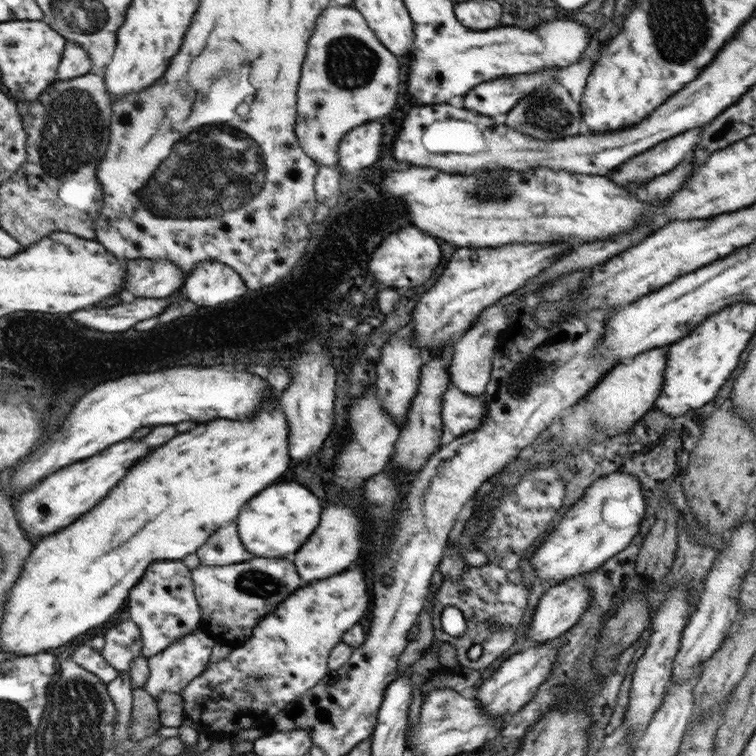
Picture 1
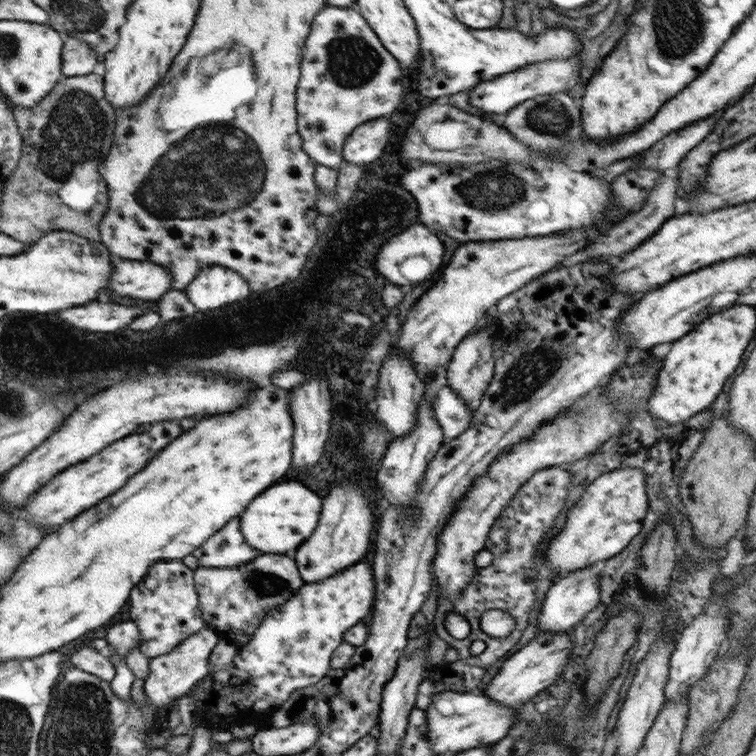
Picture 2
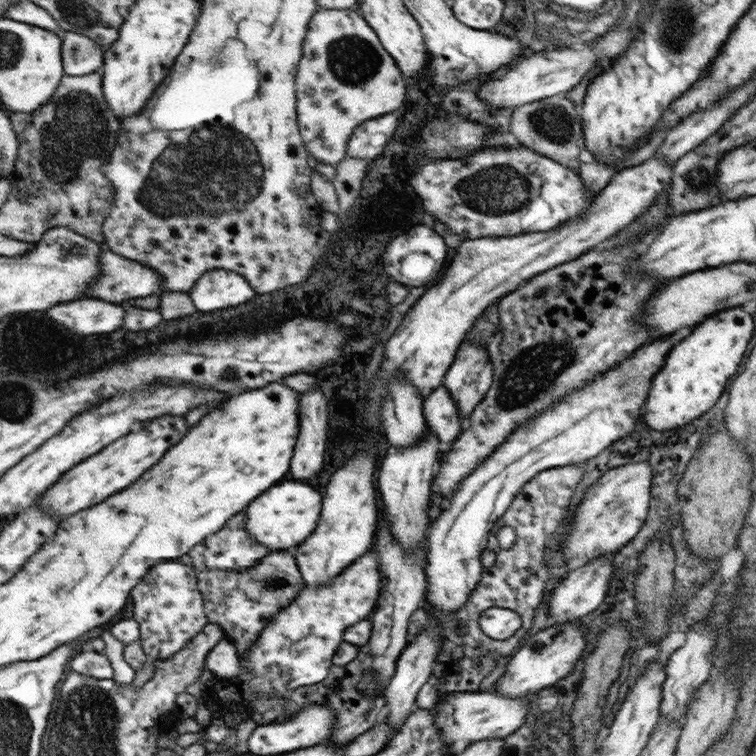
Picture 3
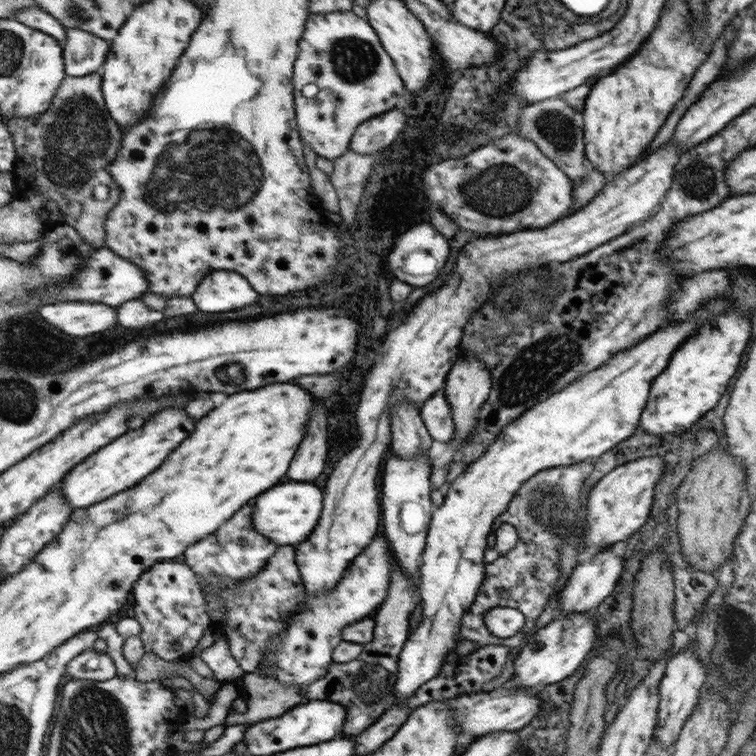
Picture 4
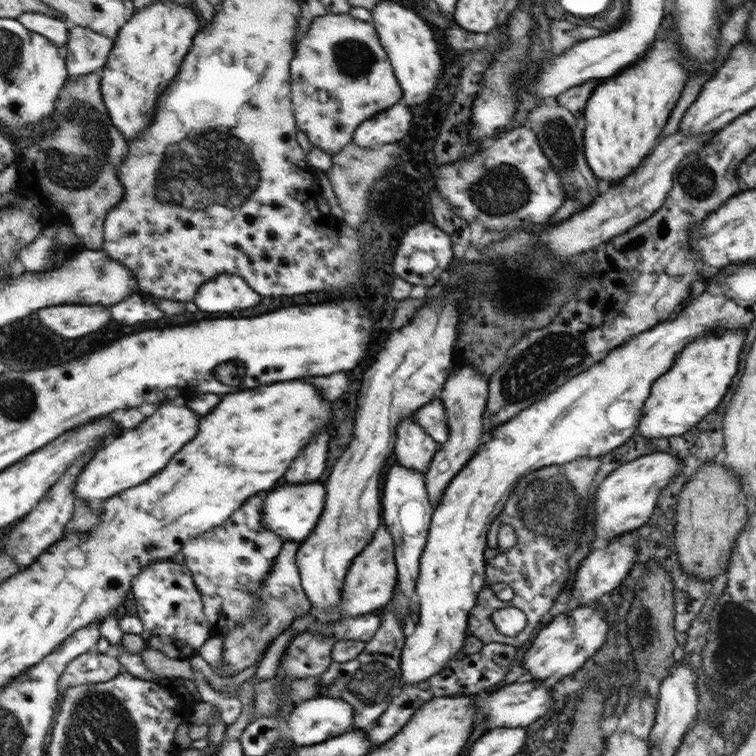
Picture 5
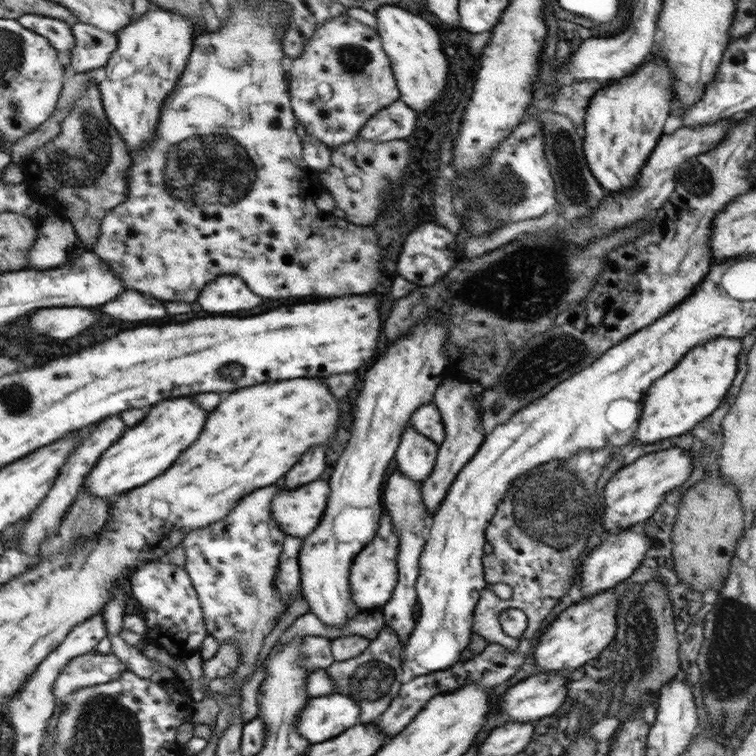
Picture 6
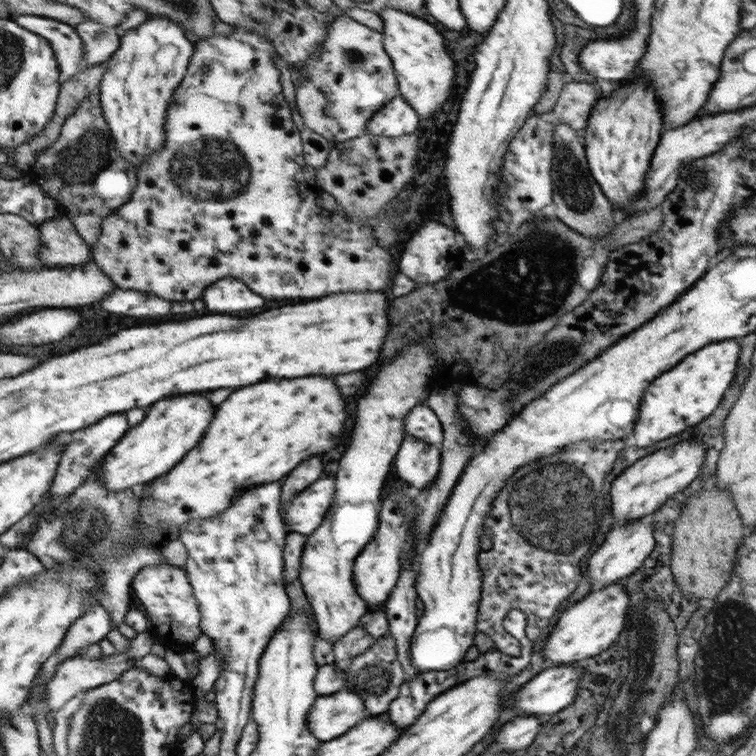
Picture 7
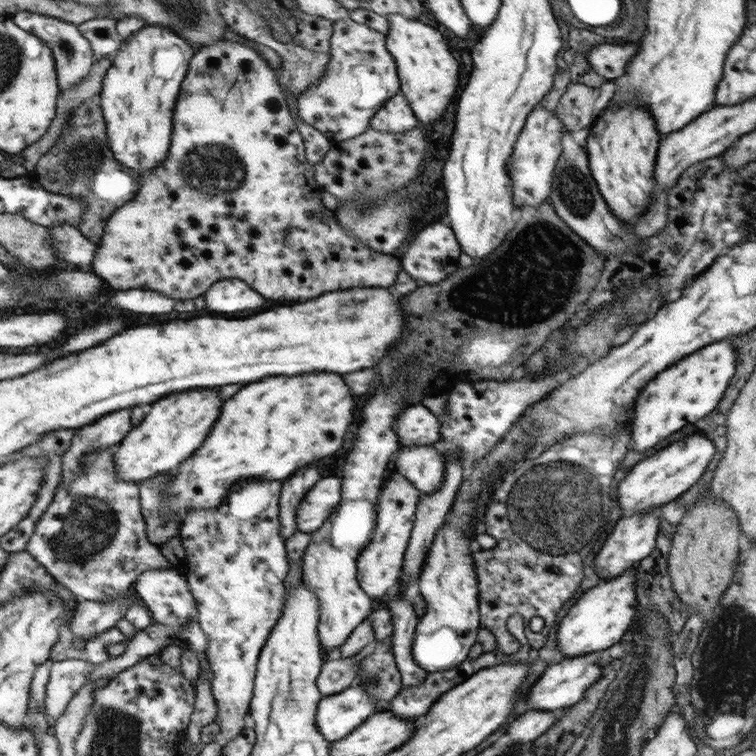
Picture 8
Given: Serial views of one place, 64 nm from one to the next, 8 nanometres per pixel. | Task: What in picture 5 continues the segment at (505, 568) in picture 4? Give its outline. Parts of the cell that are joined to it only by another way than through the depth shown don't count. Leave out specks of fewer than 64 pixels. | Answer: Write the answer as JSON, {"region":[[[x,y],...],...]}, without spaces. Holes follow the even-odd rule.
{"region":[[[603,456],[579,457],[571,464],[541,467],[516,482],[513,492],[509,493],[509,500],[491,522],[487,534],[487,546],[497,548],[496,532],[507,524],[515,532],[515,545],[505,551],[497,551],[495,557],[485,562],[484,579],[487,584],[480,590],[469,614],[465,635],[477,637],[483,645],[501,643],[518,647],[529,643],[541,628],[545,628],[545,622],[549,622],[549,610],[557,606],[557,598],[561,598],[561,594],[573,587],[581,562],[589,556],[589,550],[593,550],[593,542],[597,542],[595,498],[601,466],[605,466]],[[493,583],[510,586],[513,597],[509,601],[497,599],[490,589]],[[506,606],[521,610],[527,621],[525,628],[513,637],[501,634],[501,628],[497,628],[493,620],[493,614]]]}

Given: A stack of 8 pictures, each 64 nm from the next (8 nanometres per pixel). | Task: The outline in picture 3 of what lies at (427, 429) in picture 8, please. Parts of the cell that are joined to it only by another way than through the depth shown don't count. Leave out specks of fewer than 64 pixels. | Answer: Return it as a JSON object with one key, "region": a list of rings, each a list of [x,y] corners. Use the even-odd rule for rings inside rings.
{"region":[[[443,385],[422,399],[422,412],[428,430],[441,442],[453,442],[460,434],[461,412]]]}

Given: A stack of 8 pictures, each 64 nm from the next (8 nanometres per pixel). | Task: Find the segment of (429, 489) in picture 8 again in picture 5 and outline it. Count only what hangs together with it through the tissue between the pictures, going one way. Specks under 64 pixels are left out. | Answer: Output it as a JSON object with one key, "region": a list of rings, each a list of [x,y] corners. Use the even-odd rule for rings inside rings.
{"region":[[[412,416],[401,420],[396,432],[396,457],[393,460],[413,472],[424,472],[435,454],[437,443],[423,432]]]}

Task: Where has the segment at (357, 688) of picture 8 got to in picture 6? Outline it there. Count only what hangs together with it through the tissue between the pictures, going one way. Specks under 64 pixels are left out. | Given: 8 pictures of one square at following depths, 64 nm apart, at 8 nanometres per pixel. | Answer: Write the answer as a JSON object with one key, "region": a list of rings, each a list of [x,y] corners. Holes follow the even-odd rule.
{"region":[[[329,693],[310,698],[301,710],[295,727],[309,744],[328,741],[359,723],[359,705],[349,695]]]}

